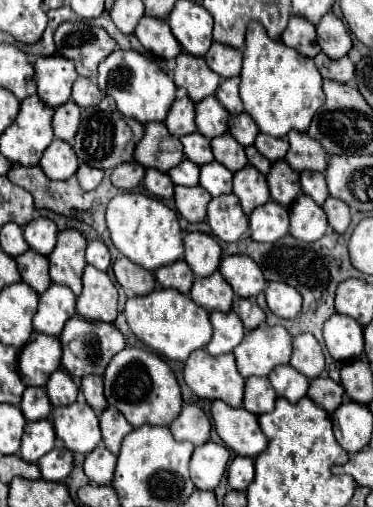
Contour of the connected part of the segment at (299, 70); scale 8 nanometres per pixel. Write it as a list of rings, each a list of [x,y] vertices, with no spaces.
[[[251,21],[247,25],[241,69],[241,101],[259,131],[273,137],[285,137],[291,129],[307,131],[315,111],[325,101],[321,83],[323,79],[313,59],[307,59],[295,49],[283,45],[279,39],[271,39],[259,21]]]

